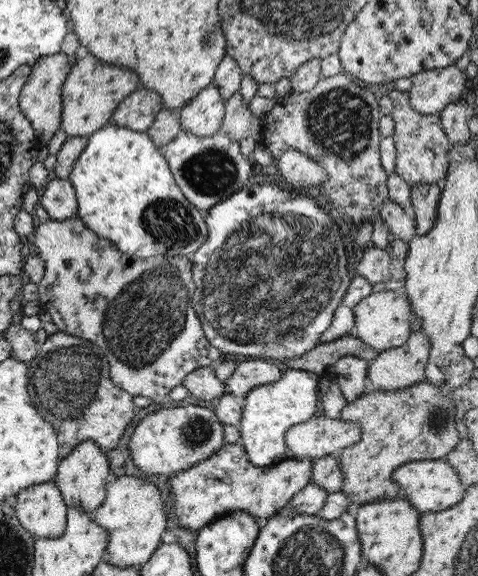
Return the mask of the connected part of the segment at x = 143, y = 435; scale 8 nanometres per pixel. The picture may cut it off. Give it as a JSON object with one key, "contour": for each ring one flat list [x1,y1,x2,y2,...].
{"contour":[[184,405,173,408,161,408,145,415,136,425,130,435,127,448,136,468,140,469,148,477,164,480,164,477,178,474,188,470,197,462,206,460,212,454,219,451,224,445,222,440,222,426,219,418,210,409,198,405]]}

